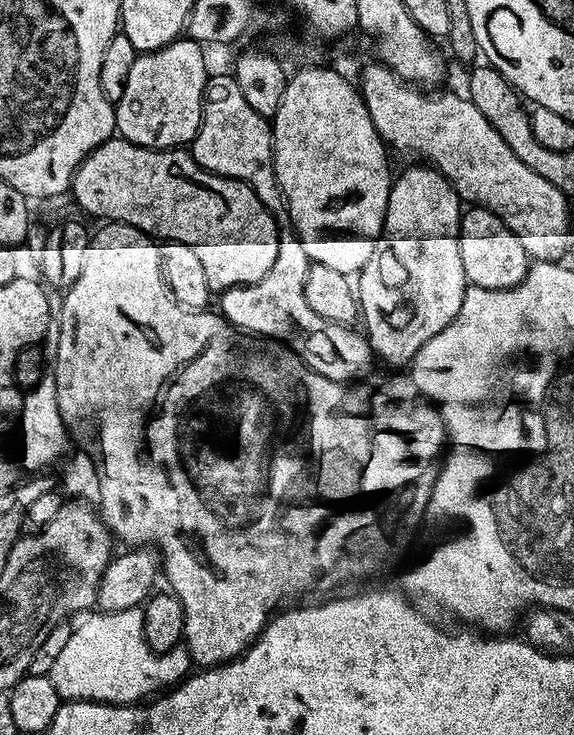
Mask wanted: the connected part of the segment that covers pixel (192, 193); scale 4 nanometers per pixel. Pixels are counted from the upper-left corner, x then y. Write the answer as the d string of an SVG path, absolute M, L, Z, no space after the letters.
M123 138L110 139L76 167L70 196L76 199L82 211L97 216L100 222L129 224L157 241L177 240L190 246L202 261L208 290L212 294L230 292L266 278L266 274L270 274L270 266L274 266L274 258L278 258L280 231L268 205L263 204L258 194L254 194L254 190L241 180L215 176L198 166L188 150L143 148Z

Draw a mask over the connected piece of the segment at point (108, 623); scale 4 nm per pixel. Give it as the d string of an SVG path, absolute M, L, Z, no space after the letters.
M139 607L121 612L101 611L97 615L89 615L84 618L89 620L73 627L70 642L66 642L62 654L58 654L58 662L52 667L53 686L65 701L140 704L181 683L193 671L194 661L187 647L155 652L149 646L144 633L144 613Z

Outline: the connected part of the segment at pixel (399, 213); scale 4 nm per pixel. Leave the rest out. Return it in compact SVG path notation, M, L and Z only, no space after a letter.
M420 162L413 164L416 164L413 168L406 169L401 176L397 175L393 179L390 198L386 206L386 218L380 231L380 237L376 239L374 254L370 254L366 266L361 268L358 273L358 295L362 313L362 331L368 338L368 345L372 347L375 359L379 363L381 360L382 363L389 364L392 368L400 368L403 364L404 367L411 365L412 359L418 354L418 350L422 350L422 346L426 342L430 342L430 338L434 338L434 334L442 334L442 330L446 330L446 326L450 326L450 322L454 322L458 310L462 310L462 298L466 294L468 287L470 287L466 278L466 270L462 270L462 254L460 253L460 218L462 215L460 195L452 188L450 181L437 169L425 166Z

